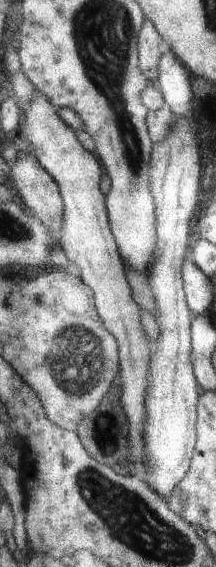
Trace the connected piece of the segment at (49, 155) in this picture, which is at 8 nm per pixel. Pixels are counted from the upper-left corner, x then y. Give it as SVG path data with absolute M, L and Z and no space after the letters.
M45 92L39 93L42 93L41 96L35 96L35 100L33 100L33 104L31 104L29 112L27 112L28 139L34 146L33 153L36 155L37 160L39 160L45 170L50 171L54 175L64 195L65 226L63 226L60 234L62 248L67 254L73 269L95 290L99 314L102 315L107 330L110 330L115 335L115 338L119 338L120 366L123 366L121 374L125 378L125 396L123 396L123 400L125 400L125 408L127 408L127 412L131 416L131 422L133 422L133 440L131 440L131 448L129 450L133 460L135 460L135 456L139 452L143 452L141 454L141 467L144 469L143 462L145 462L147 456L145 456L145 442L143 442L143 448L141 448L141 426L143 426L143 420L147 420L147 408L145 408L147 396L145 396L145 390L149 390L147 382L149 382L151 364L153 364L154 350L152 348L150 332L147 331L147 326L143 324L143 308L135 300L131 282L127 280L127 274L125 274L126 262L120 253L118 238L115 238L115 233L112 229L110 210L108 209L108 195L103 190L103 177L106 175L105 166L99 155L87 150L87 147L79 140L79 134L59 116L58 110L61 107L55 104Z

